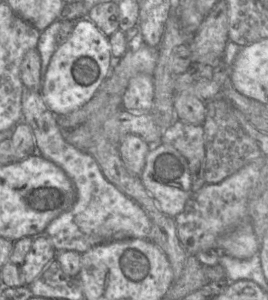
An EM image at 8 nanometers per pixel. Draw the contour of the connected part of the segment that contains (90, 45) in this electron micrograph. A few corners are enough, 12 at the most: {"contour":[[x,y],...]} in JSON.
{"contour":[[88,18],[57,46],[43,78],[62,117],[89,102],[114,59]]}

